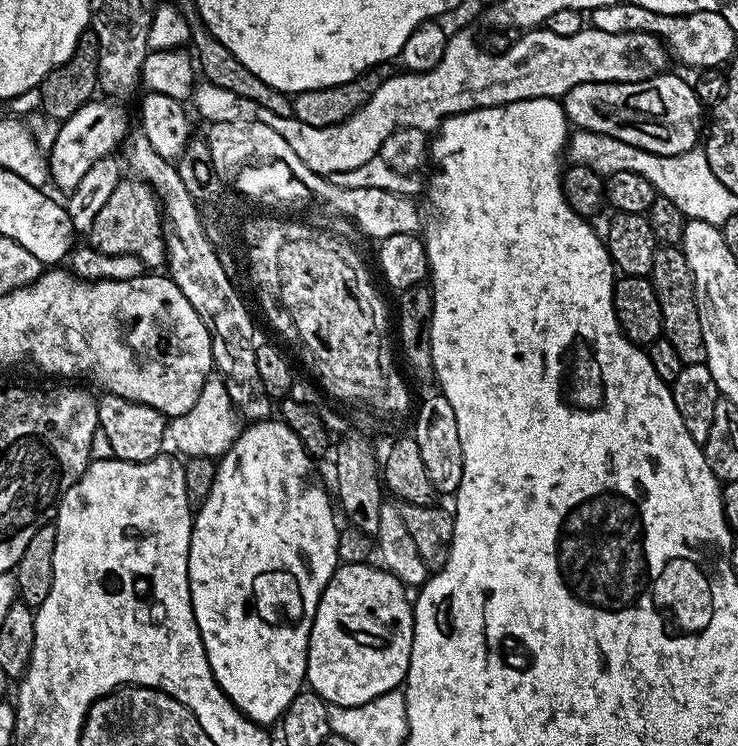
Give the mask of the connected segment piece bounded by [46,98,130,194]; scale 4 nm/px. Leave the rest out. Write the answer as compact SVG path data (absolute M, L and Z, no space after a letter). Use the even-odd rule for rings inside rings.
M93 98L89 100L86 106L82 106L75 112L69 120L63 121L58 130L58 136L54 140L52 149L47 151L46 161L50 173L51 183L57 184L64 191L64 194L71 194L79 184L79 180L94 166L94 162L109 159L113 155L112 151L119 149L125 143L126 137L130 131L128 125L128 116L120 108L115 108L115 103L109 102L104 98Z

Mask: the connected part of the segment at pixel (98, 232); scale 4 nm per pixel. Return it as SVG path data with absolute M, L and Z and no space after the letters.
M122 178L96 214L88 233L88 242L105 256L134 256L145 267L156 270L167 259L162 222L161 203L150 187L135 178Z

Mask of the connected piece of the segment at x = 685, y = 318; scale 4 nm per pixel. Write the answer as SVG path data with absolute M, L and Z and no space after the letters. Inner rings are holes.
M674 244L657 247L650 279L654 294L658 294L658 306L662 306L663 339L678 350L678 358L682 358L684 364L705 363L706 342L702 338L702 318L698 318L696 287L683 247Z

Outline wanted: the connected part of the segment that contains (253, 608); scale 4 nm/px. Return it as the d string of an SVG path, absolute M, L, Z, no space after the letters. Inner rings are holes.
M279 418L257 420L249 423L247 427L237 436L230 450L219 457L214 474L214 486L210 486L210 494L206 502L195 509L188 551L188 581L194 618L198 622L206 658L210 662L210 670L218 686L227 694L230 702L241 714L256 724L269 726L268 724L272 723L275 725L283 717L290 702L294 702L294 698L305 687L308 674L308 639L316 617L320 595L324 593L324 587L328 585L338 567L336 551L339 544L339 531L338 525L336 526L337 513L334 511L330 496L330 501L328 501L327 494L318 485L308 481L312 476L314 460L302 446L298 434L294 434L294 430L290 430L290 426L286 426Z

